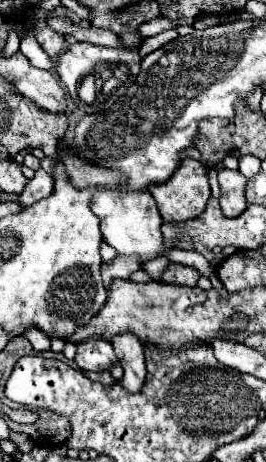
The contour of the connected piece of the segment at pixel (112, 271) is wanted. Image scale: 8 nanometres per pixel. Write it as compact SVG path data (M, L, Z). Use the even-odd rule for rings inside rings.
M117 255L109 263L102 262L101 276L107 296L110 294L110 285L113 279L128 279L132 273L141 268L141 263L136 256Z

